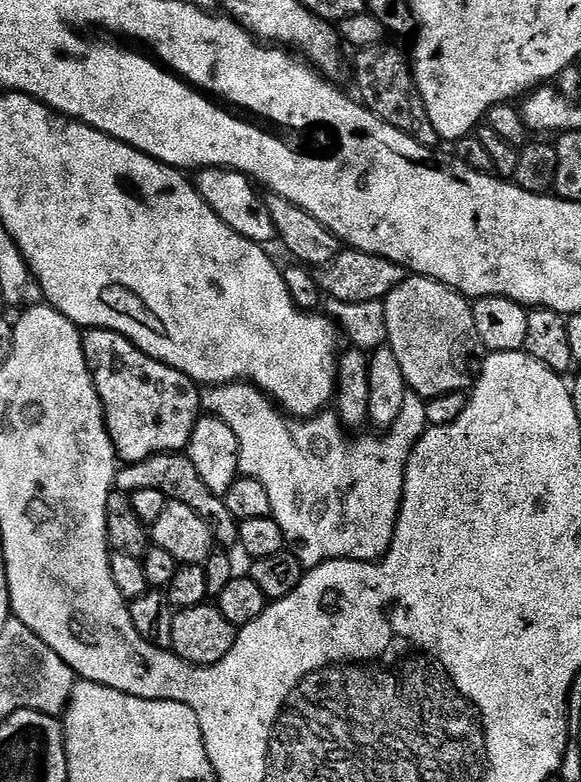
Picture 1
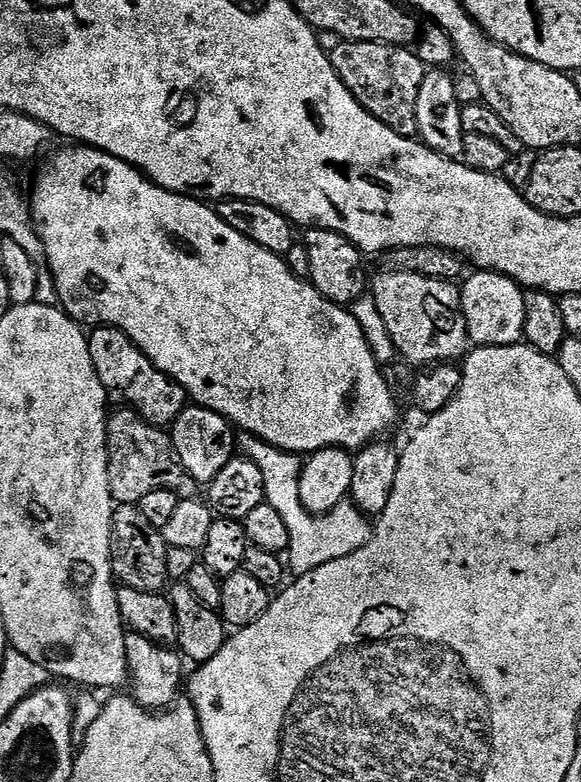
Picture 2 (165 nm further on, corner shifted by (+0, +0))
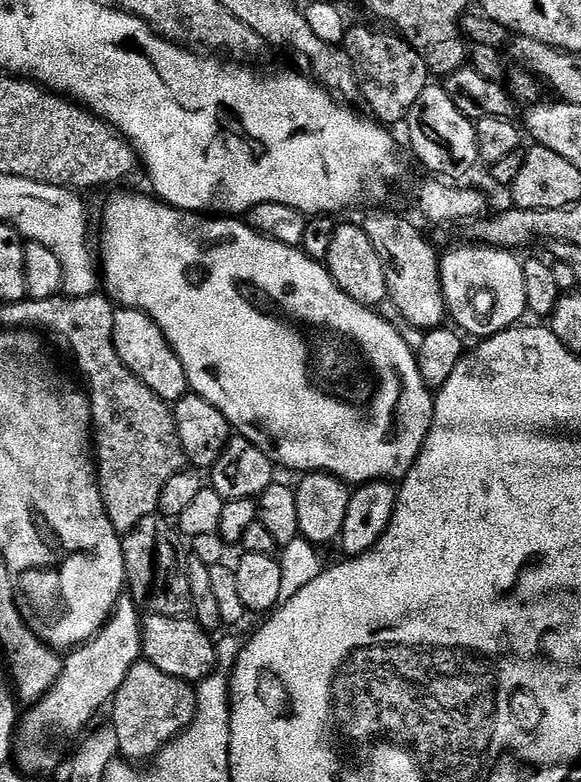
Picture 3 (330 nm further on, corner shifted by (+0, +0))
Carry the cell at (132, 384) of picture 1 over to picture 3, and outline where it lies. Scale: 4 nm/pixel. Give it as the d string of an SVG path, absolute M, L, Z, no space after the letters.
M116 308L114 314L114 350L118 358L122 358L124 365L130 369L135 376L158 398L175 402L182 397L189 395L188 379L186 370L182 370L182 362L178 354L166 342L162 330L144 312L139 312L137 308Z

